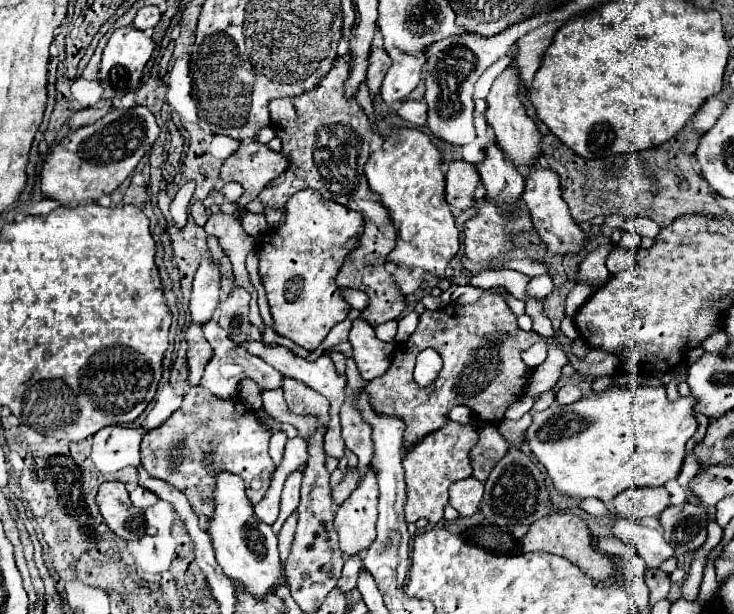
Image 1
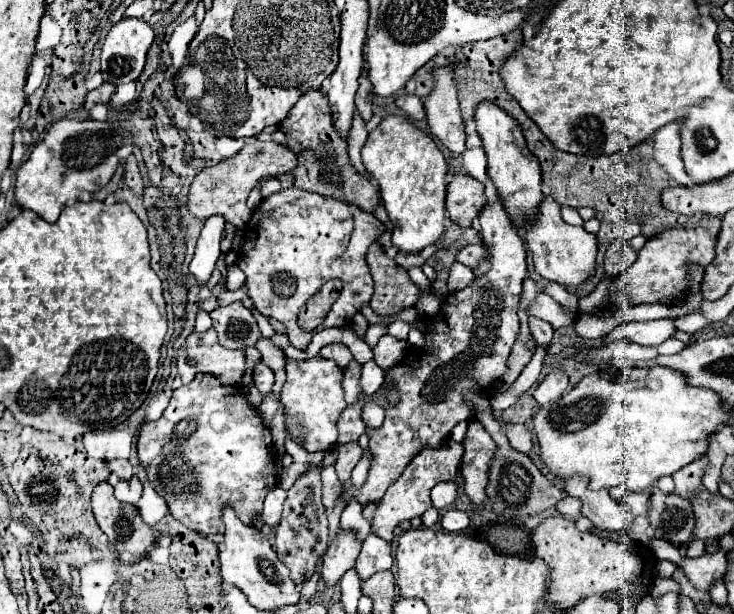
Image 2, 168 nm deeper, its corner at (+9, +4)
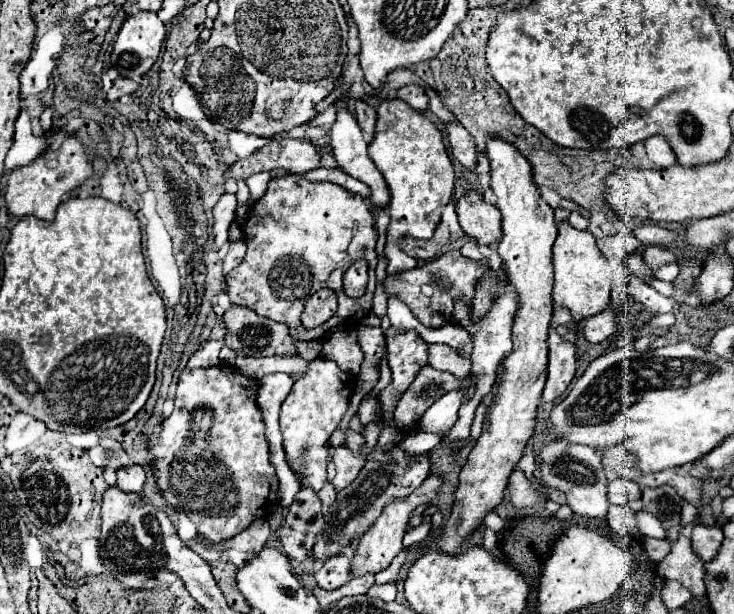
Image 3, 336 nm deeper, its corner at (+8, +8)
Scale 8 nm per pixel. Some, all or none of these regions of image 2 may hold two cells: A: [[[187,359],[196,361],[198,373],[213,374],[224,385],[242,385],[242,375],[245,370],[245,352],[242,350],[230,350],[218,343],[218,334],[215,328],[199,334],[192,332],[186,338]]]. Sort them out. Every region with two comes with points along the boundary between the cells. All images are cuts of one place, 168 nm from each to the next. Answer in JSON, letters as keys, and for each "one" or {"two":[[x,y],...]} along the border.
{"A":"one"}

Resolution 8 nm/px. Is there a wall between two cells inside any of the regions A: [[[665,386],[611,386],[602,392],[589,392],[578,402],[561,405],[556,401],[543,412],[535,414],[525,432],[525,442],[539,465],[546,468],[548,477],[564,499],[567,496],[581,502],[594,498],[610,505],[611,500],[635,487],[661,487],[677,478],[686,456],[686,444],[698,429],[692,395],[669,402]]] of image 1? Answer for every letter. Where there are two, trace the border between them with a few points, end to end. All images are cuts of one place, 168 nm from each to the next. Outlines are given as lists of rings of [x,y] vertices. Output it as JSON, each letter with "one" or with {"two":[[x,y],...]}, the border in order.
{"A":"one"}

